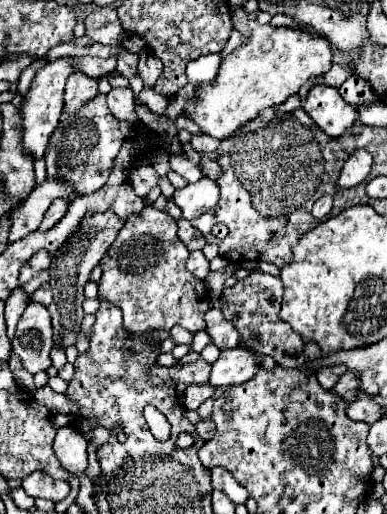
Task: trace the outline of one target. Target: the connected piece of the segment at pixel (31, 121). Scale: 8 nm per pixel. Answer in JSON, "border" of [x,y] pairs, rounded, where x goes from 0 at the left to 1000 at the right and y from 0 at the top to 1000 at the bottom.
{"border":[[[150,115],[140,123],[124,123],[114,134],[103,134],[93,142],[93,150],[83,154],[78,173],[67,177],[57,204],[52,204],[52,224],[57,224],[57,247],[62,247],[62,263],[57,263],[57,286],[62,294],[72,294],[72,302],[83,302],[88,309],[103,309],[114,302],[124,267],[134,263],[134,251],[150,243],[155,220],[160,220],[160,181],[165,181],[165,161],[176,154],[176,146],[191,134],[181,130],[176,115]]]}

